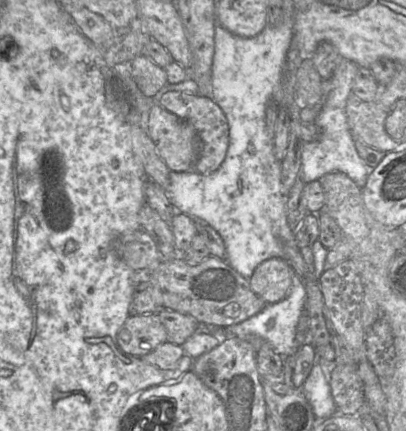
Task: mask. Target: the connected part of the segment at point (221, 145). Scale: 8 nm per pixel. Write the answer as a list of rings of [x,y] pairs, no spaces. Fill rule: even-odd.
[[[168,91],[158,104],[193,127],[199,140],[199,156],[192,170],[206,175],[224,161],[229,146],[229,125],[222,109],[212,98],[184,92]]]

